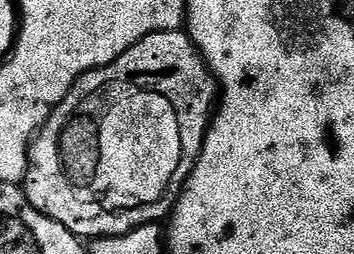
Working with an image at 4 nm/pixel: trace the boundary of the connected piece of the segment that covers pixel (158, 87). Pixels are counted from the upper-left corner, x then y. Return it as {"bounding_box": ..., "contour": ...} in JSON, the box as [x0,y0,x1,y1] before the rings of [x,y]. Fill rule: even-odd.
{"bounding_box":[24,31,220,238],"contour":[[[189,31],[153,32],[148,34],[140,42],[136,42],[124,54],[120,54],[112,63],[103,68],[93,68],[91,72],[85,72],[72,86],[72,90],[63,100],[54,107],[54,112],[46,119],[46,125],[38,131],[30,145],[30,158],[26,162],[26,179],[24,191],[28,202],[36,210],[44,215],[51,216],[56,222],[60,222],[72,235],[79,238],[101,238],[104,236],[124,236],[133,232],[141,224],[162,222],[169,217],[172,205],[178,201],[182,193],[182,186],[190,177],[190,171],[198,161],[198,155],[202,152],[202,143],[206,132],[210,129],[212,113],[216,108],[216,101],[220,96],[220,88],[216,83],[214,74],[206,65],[202,52],[190,38]]]}

